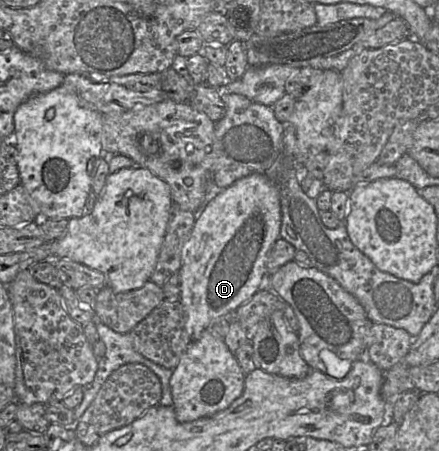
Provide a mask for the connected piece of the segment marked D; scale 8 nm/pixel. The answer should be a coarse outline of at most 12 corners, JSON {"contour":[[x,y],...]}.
{"contour":[[245,176],[195,219],[180,297],[193,340],[258,290],[280,193]]}

